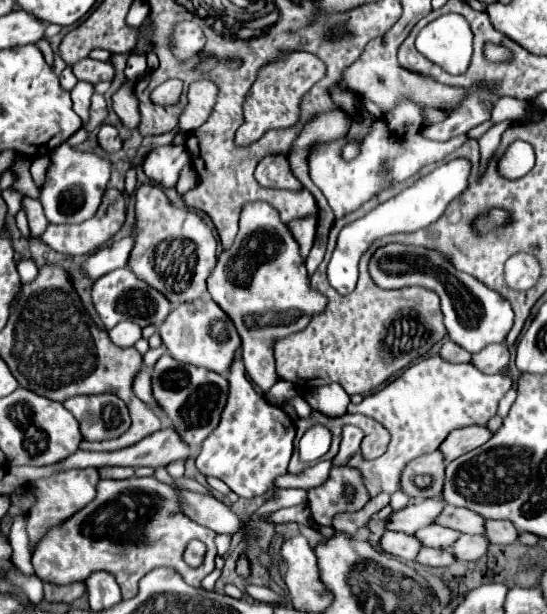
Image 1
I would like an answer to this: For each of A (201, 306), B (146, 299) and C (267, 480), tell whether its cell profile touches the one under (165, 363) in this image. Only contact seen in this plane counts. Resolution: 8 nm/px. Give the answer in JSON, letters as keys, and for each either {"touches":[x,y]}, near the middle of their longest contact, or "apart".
{"A":{"touches":[195,365]},"B":"apart","C":{"touches":[220,414]}}

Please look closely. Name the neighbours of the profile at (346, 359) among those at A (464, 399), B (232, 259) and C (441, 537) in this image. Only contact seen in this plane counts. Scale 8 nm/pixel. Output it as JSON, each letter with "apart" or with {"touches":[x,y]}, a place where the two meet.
{"A":{"touches":[395,376]},"B":{"touches":[278,339]},"C":"apart"}

